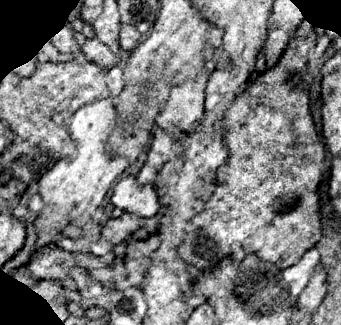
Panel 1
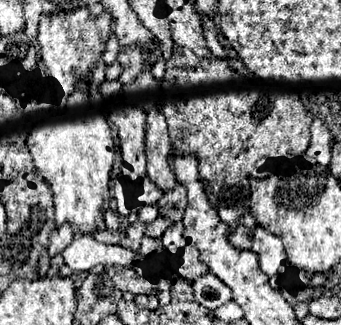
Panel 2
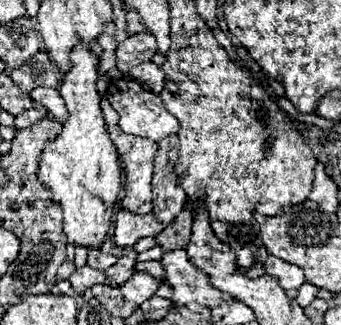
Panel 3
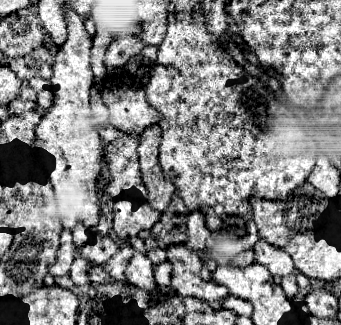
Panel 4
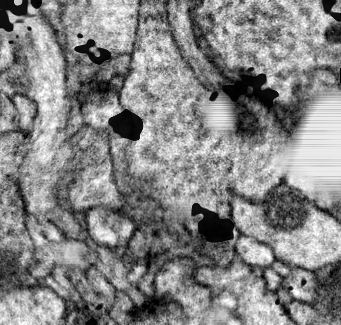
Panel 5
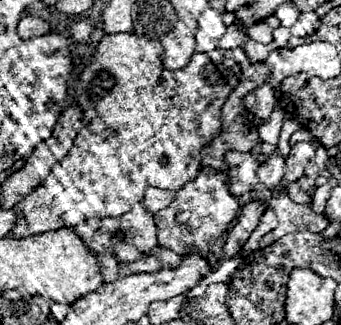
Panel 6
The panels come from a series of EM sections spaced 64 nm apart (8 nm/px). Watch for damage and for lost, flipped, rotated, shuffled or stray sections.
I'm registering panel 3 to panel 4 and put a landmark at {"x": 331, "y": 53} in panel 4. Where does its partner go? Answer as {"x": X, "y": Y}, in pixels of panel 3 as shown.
{"x": 333, "y": 66}

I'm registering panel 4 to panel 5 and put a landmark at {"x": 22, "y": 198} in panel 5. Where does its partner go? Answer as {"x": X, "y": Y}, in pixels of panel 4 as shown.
{"x": 53, "y": 189}

